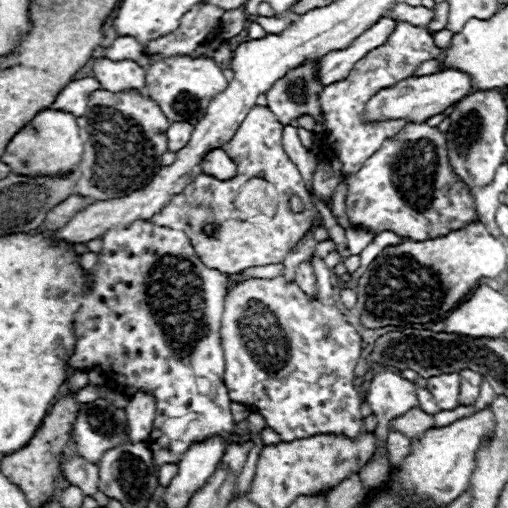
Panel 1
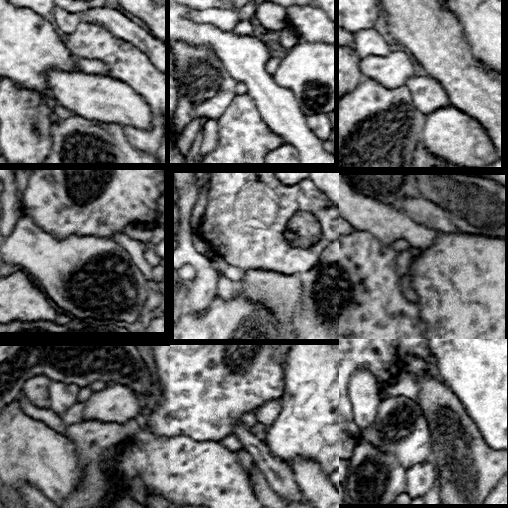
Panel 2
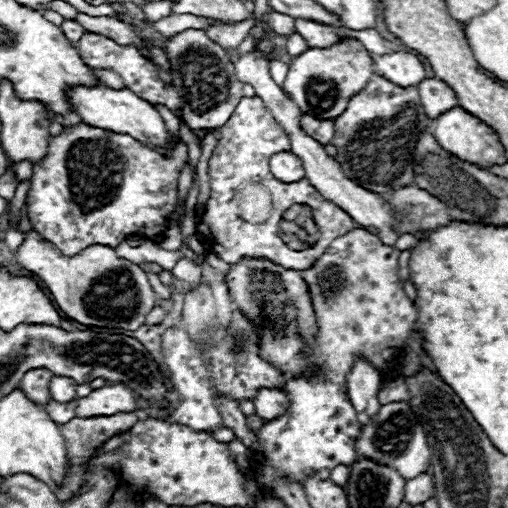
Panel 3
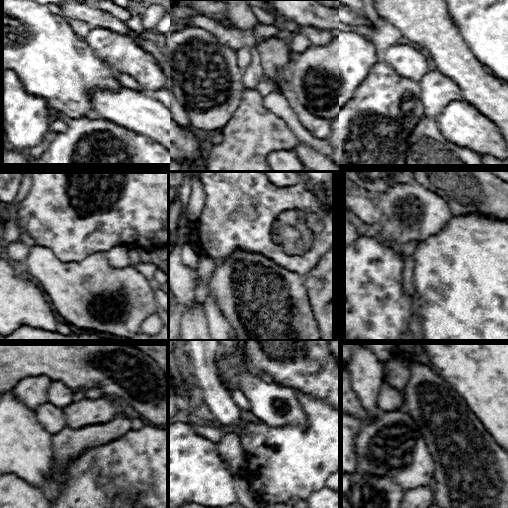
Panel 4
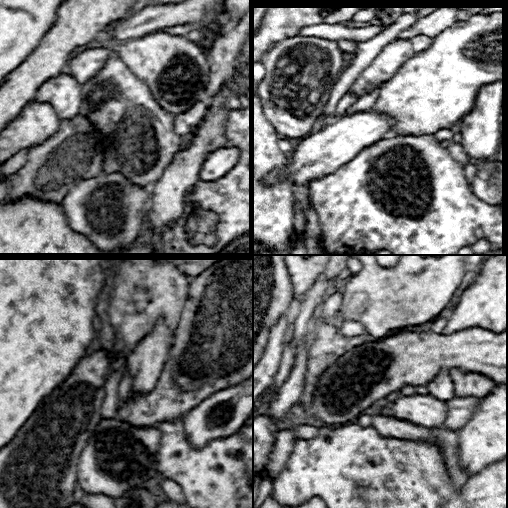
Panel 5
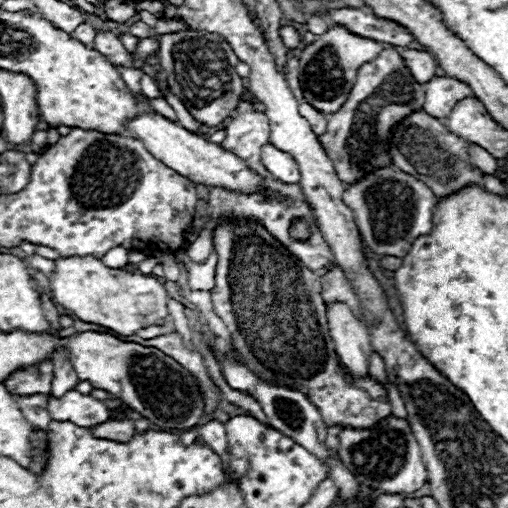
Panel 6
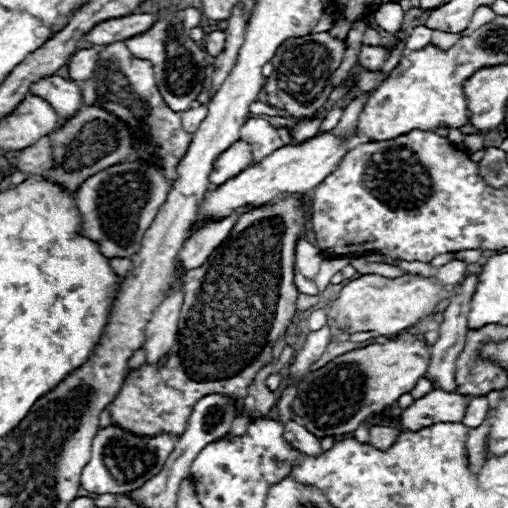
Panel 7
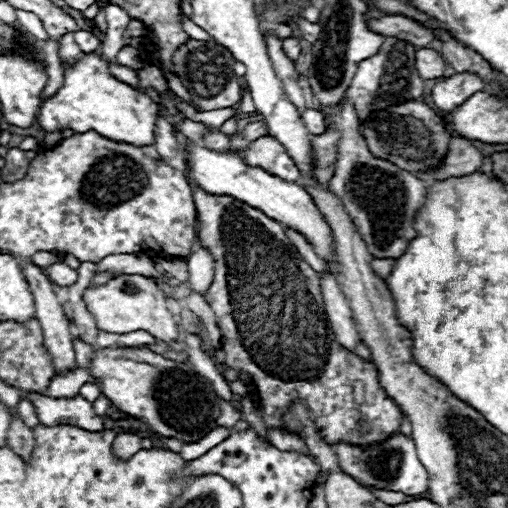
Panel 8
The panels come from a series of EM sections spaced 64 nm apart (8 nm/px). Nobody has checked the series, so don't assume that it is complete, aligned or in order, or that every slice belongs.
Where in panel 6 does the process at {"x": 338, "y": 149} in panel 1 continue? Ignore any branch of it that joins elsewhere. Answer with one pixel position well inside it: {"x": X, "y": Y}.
{"x": 107, "y": 44}

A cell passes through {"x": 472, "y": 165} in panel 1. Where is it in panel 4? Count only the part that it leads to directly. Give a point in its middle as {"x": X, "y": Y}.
{"x": 27, "y": 121}

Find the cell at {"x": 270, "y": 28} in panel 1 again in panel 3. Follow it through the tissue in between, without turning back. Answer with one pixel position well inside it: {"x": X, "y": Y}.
{"x": 168, "y": 27}

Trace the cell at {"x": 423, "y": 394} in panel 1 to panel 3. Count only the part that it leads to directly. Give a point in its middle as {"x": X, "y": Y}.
{"x": 61, "y": 413}

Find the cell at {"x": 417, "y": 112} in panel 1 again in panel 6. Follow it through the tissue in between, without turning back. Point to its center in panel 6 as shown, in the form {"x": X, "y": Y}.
{"x": 190, "y": 155}

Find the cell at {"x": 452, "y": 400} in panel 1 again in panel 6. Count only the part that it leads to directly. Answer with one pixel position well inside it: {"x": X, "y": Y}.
{"x": 65, "y": 380}

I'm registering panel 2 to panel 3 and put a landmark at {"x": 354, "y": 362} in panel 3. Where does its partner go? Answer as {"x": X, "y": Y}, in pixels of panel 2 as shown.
{"x": 353, "y": 358}

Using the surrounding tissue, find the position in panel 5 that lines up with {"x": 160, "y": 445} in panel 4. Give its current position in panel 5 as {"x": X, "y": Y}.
{"x": 340, "y": 439}

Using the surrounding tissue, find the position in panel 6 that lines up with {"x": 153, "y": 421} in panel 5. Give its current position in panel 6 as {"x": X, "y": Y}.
{"x": 351, "y": 415}

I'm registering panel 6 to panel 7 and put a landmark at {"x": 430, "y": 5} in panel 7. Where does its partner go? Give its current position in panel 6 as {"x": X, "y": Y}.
{"x": 77, "y": 5}

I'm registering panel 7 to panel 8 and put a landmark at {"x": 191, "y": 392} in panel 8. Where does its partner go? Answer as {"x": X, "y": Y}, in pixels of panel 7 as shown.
{"x": 316, "y": 392}

